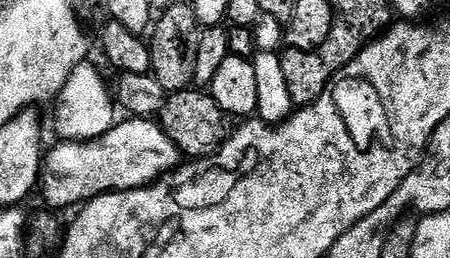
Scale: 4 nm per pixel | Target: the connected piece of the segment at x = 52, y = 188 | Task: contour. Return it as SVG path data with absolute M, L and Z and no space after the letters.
M127 117L123 123L116 122L111 130L106 131L99 139L90 141L59 141L56 147L46 152L41 172L42 201L48 208L71 207L82 205L89 199L96 199L98 195L105 195L109 191L132 191L149 184L174 171L181 163L181 152L178 145L166 135L162 127L154 118Z

